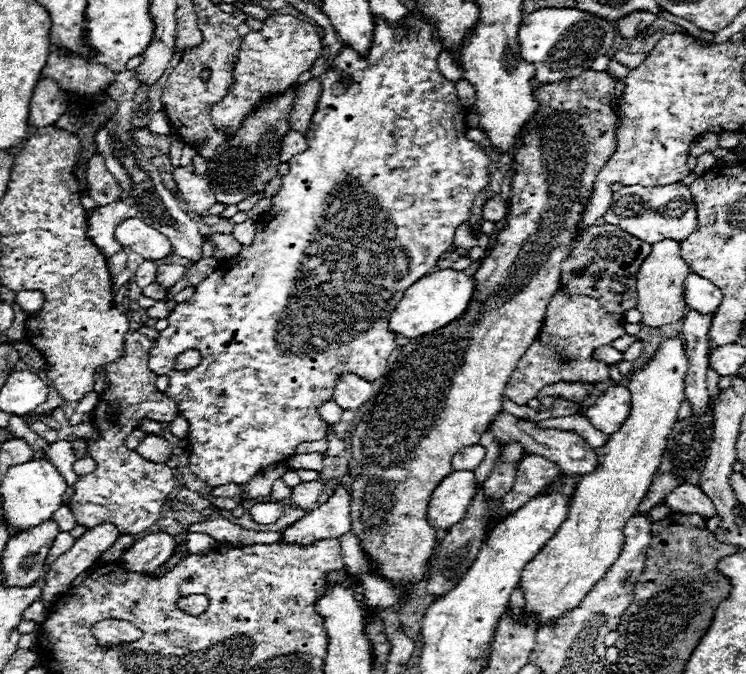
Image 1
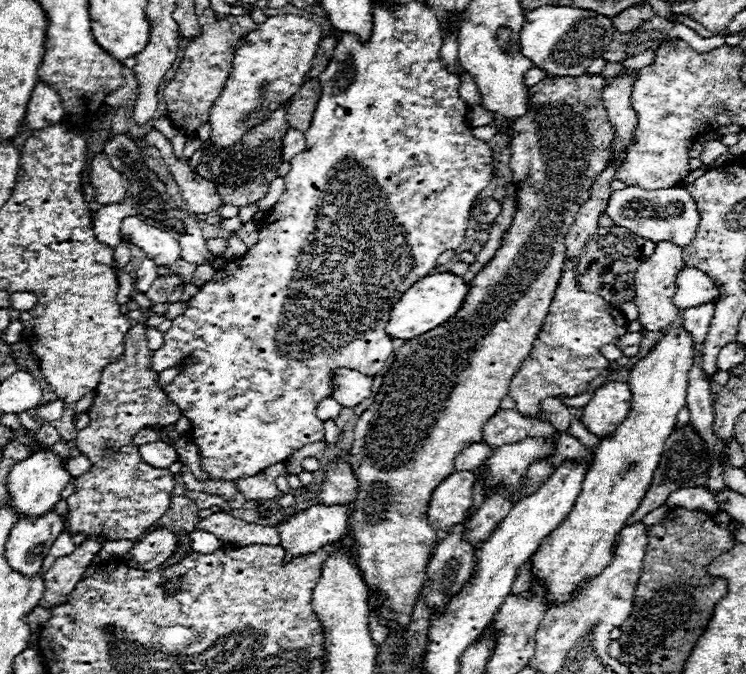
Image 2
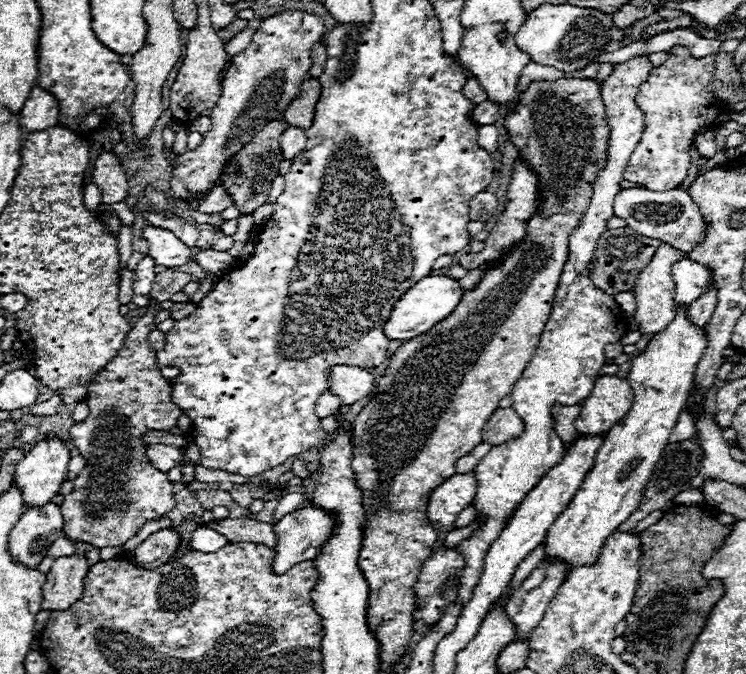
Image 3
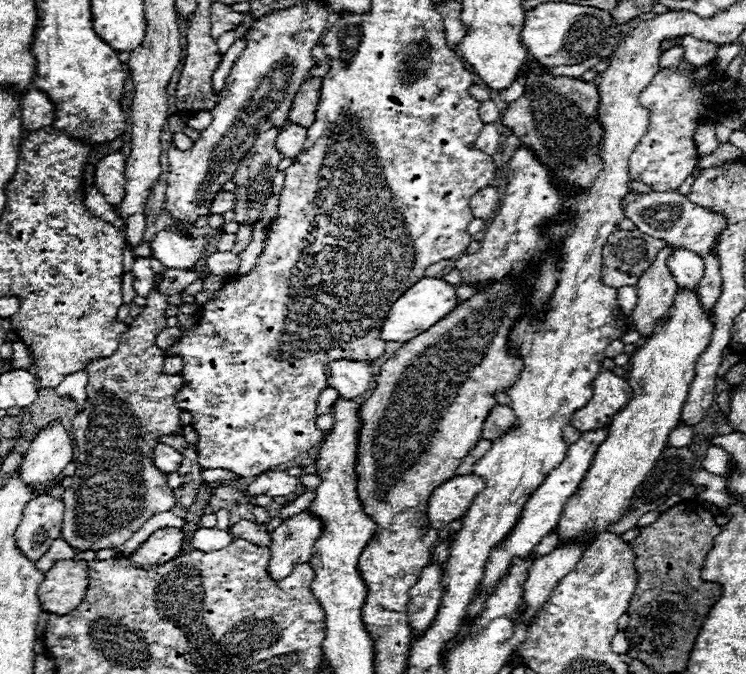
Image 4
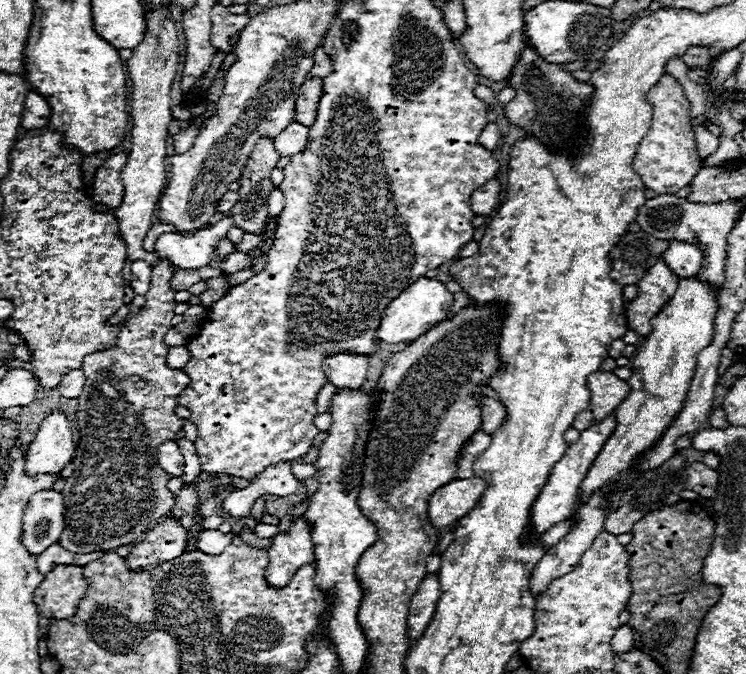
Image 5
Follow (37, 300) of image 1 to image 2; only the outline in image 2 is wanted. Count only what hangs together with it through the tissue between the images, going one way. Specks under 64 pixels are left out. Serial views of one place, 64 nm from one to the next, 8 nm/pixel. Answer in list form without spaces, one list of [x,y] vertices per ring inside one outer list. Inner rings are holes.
[[[14,292],[14,294],[10,294],[10,308],[12,310],[24,312],[24,310],[30,310],[34,304],[36,304],[36,296],[30,294],[30,292]]]

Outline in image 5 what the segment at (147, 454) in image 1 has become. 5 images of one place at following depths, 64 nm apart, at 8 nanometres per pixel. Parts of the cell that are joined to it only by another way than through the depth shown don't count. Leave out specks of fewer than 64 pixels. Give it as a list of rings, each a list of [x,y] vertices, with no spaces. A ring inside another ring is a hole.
[[[174,440],[160,444],[158,462],[170,476],[182,476],[184,474],[184,456],[182,456],[182,452]]]

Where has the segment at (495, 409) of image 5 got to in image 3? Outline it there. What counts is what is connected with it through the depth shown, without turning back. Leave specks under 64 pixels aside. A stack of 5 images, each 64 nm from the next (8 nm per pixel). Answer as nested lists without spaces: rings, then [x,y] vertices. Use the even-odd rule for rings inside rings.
[[[496,408],[482,428],[482,440],[496,446],[524,432],[524,424],[512,408]]]

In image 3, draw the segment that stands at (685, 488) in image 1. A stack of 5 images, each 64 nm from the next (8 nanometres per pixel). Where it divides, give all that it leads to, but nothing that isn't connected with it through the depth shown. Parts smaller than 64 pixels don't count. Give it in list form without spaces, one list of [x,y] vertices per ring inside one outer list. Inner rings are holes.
[[[686,490],[686,492],[680,492],[674,500],[676,500],[676,504],[706,504],[700,490]]]

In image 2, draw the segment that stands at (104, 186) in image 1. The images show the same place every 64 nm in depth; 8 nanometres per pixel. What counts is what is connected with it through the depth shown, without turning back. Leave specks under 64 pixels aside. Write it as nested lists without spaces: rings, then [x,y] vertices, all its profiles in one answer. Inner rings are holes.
[[[98,154],[90,162],[90,184],[96,188],[98,204],[118,204],[126,196],[122,174],[110,166],[110,158],[106,154]]]

